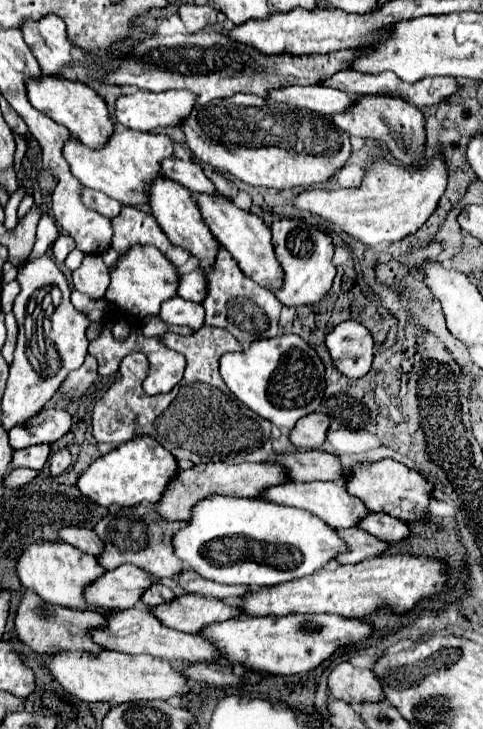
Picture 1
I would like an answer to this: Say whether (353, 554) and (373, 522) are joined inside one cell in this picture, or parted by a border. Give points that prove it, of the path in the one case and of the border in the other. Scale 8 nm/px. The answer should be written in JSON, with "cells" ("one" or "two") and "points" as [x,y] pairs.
{"cells":"two","points":[[356,526],[357,528],[363,529],[364,531],[371,533],[372,535],[374,535],[374,537],[377,537],[382,541],[389,542]]}

